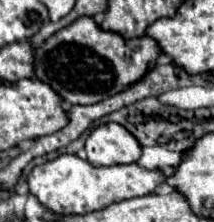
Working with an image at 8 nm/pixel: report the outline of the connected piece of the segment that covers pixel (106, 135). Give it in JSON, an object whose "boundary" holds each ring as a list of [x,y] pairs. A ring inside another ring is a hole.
{"boundary":[[[105,123],[91,131],[85,143],[85,151],[87,161],[99,167],[99,165],[135,163],[141,157],[143,147],[119,123]]]}

